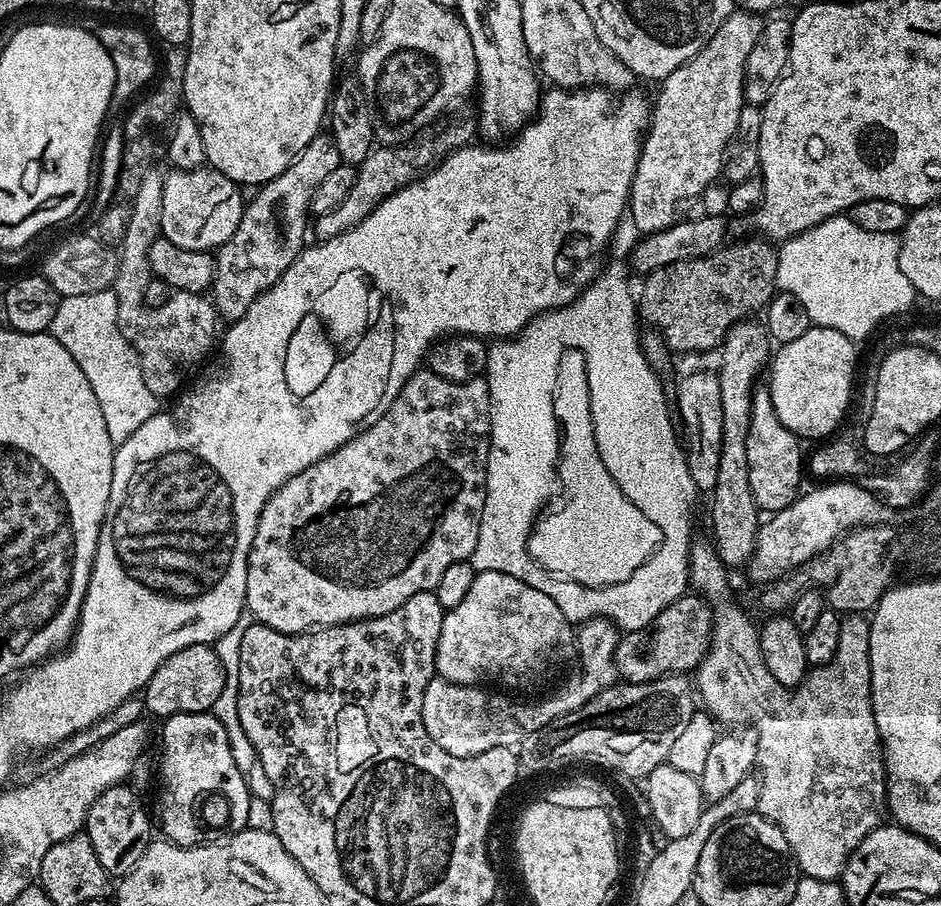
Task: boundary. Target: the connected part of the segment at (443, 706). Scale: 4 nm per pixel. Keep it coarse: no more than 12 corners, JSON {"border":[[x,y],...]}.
{"border":[[587,620],[581,676],[549,700],[433,676],[426,734],[446,754],[515,749],[617,683],[618,629]]}

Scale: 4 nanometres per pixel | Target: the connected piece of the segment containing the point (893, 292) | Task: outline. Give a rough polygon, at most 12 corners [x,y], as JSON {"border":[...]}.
{"border":[[844,214],[779,245],[776,286],[854,342],[914,297],[900,240]]}

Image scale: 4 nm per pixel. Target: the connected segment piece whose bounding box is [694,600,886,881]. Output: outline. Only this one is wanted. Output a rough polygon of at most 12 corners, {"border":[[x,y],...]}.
{"border":[[735,602],[694,688],[756,733],[759,815],[835,881],[886,816],[869,621],[787,688]]}

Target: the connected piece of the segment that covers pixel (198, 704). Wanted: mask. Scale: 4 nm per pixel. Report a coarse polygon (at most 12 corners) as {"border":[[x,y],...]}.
{"border":[[215,647],[170,654],[142,690],[159,718],[212,712],[226,674]]}

